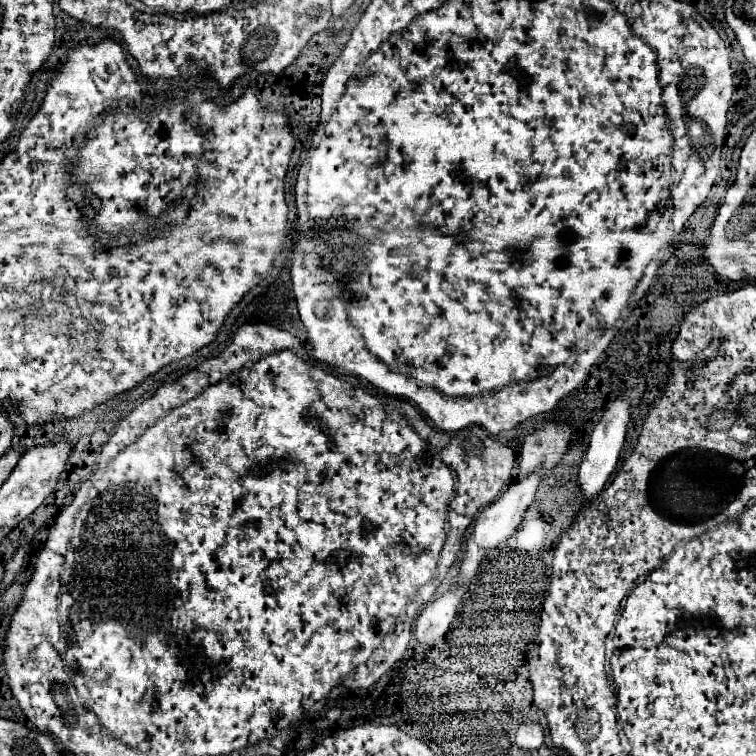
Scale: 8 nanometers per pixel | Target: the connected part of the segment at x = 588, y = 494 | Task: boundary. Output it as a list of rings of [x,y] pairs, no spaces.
[[[617,396],[613,402],[607,404],[605,408],[605,414],[601,416],[599,424],[595,426],[593,434],[591,434],[591,442],[589,442],[589,450],[587,450],[587,456],[581,464],[581,470],[579,470],[579,486],[585,494],[585,498],[593,498],[595,494],[599,494],[603,488],[605,488],[605,482],[609,480],[611,472],[615,470],[617,466],[617,460],[619,460],[619,452],[623,448],[623,442],[625,442],[625,434],[627,434],[627,424],[631,420],[631,402],[623,396]]]

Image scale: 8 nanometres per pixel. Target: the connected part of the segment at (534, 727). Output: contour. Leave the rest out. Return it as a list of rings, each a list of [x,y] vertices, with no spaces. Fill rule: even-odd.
[[[523,722],[517,728],[515,744],[521,750],[537,750],[543,744],[543,728],[537,722]]]

